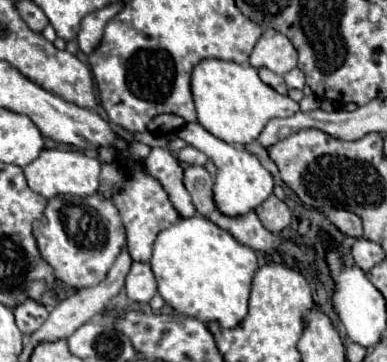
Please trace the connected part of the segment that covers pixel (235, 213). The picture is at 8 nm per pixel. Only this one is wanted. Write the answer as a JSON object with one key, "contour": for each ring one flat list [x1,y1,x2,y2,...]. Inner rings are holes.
{"contour":[[186,123,180,131,178,137,184,139,188,145,196,147,198,151,206,153,210,161,214,161,214,165,218,167,218,173,214,177,214,203,218,207,220,213,228,215,228,217,240,217,240,215,248,215,250,211,256,209,256,205,260,205,274,187,272,175,268,169,262,167,262,163,248,151,244,149,236,149,228,143,224,143,222,139,214,137,212,133,208,133,200,123]]}

